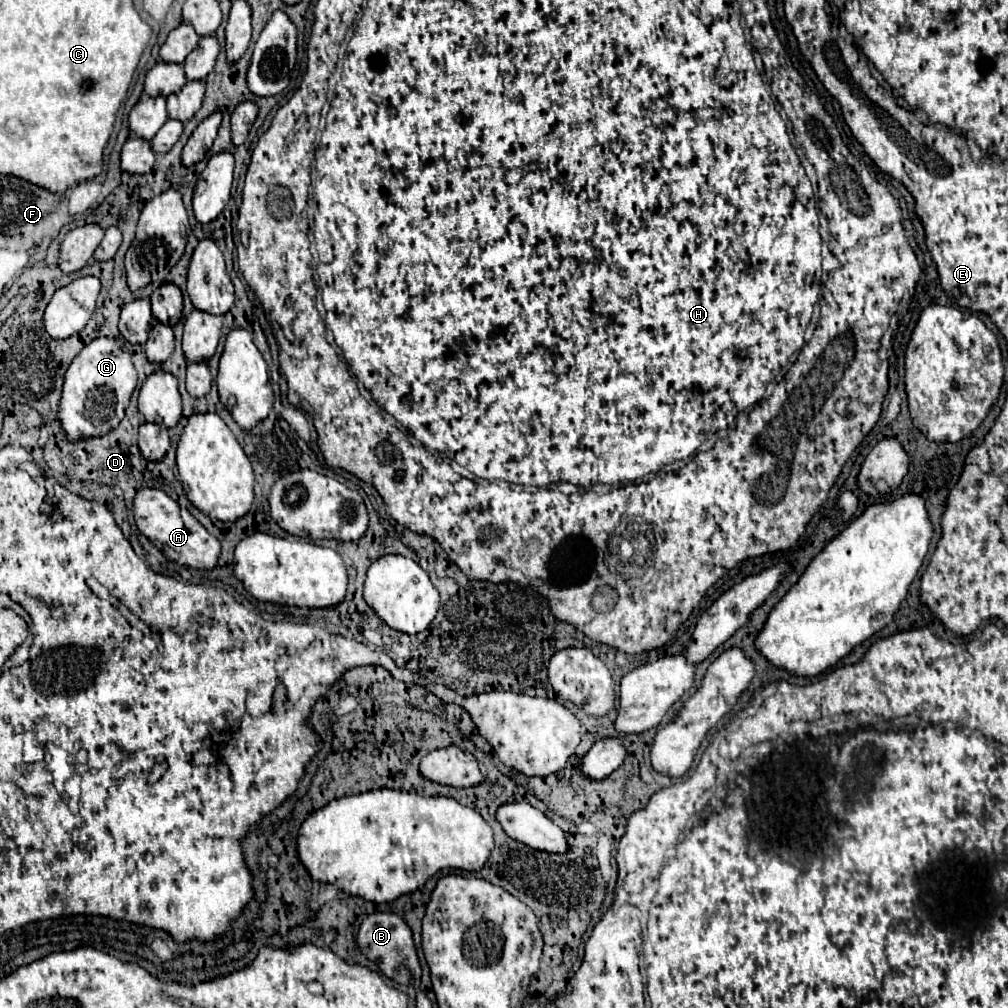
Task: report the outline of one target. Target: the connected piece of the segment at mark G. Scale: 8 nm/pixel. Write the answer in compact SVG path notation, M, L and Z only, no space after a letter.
M95 338L79 352L65 372L63 394L57 410L61 430L71 442L109 434L125 416L135 386L137 372L131 354L113 338Z

